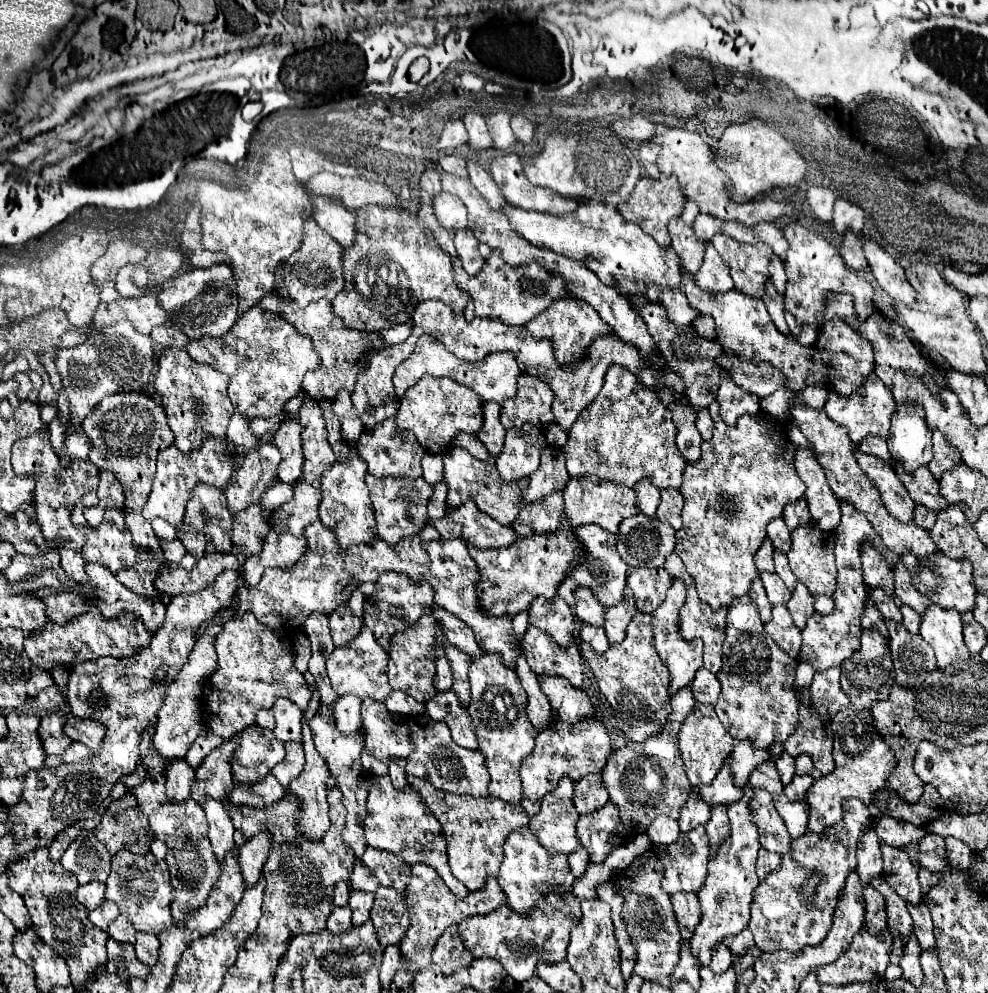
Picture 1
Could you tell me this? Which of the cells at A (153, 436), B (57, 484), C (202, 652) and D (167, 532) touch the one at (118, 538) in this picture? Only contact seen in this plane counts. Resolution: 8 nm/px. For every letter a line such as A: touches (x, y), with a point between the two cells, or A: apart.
A: touches (127, 528)
B: touches (83, 546)
C: apart
D: apart

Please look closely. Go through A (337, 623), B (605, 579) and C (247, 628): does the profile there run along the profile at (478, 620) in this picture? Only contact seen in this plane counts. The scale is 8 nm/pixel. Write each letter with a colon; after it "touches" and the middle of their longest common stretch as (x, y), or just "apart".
A: touches (337, 606)
B: apart
C: touches (257, 620)

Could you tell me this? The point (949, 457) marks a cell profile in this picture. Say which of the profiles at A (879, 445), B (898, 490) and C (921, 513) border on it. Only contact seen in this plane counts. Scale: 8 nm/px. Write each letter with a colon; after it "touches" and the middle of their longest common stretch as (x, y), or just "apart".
A: apart
B: apart
C: apart

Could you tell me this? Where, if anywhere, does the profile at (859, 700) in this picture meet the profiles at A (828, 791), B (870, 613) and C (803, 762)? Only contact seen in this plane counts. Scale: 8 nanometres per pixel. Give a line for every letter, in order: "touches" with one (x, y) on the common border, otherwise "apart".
A: touches (859, 708)
B: touches (876, 632)
C: apart

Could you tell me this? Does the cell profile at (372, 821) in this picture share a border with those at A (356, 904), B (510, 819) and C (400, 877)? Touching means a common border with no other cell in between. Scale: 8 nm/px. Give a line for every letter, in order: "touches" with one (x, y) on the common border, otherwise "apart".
A: apart
B: touches (443, 836)
C: touches (391, 853)

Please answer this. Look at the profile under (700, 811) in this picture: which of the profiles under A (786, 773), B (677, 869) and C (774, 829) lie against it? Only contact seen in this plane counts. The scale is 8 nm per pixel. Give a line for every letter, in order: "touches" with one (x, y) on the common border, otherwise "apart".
A: apart
B: touches (693, 828)
C: apart

